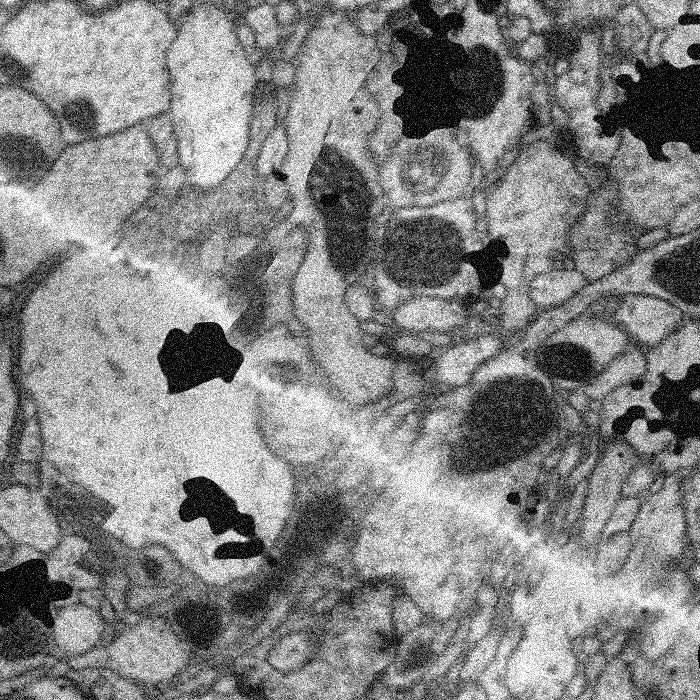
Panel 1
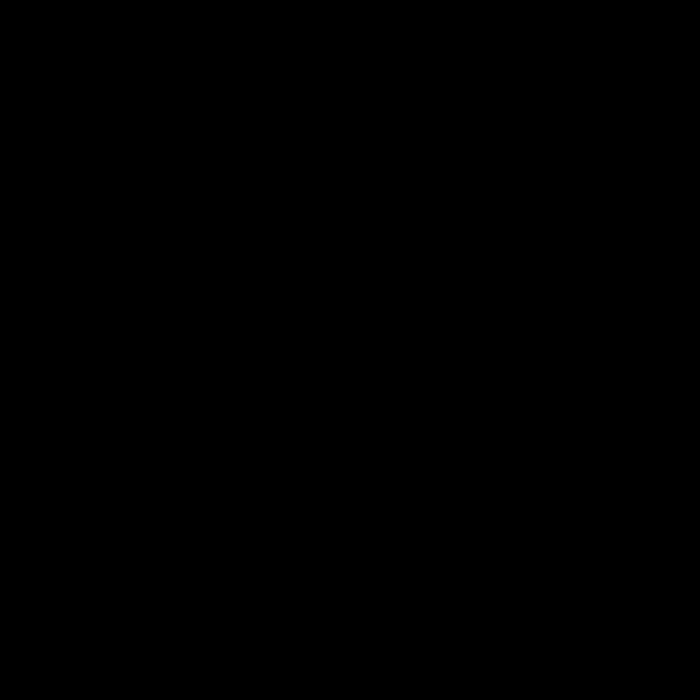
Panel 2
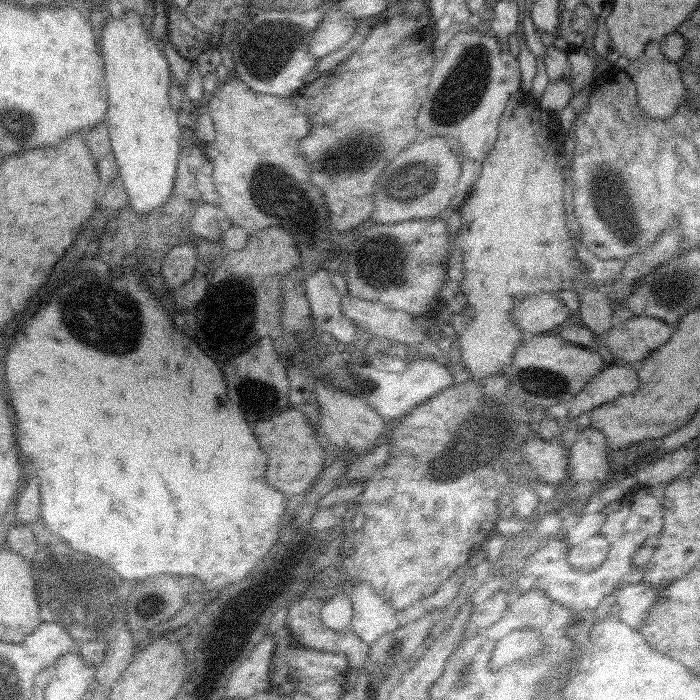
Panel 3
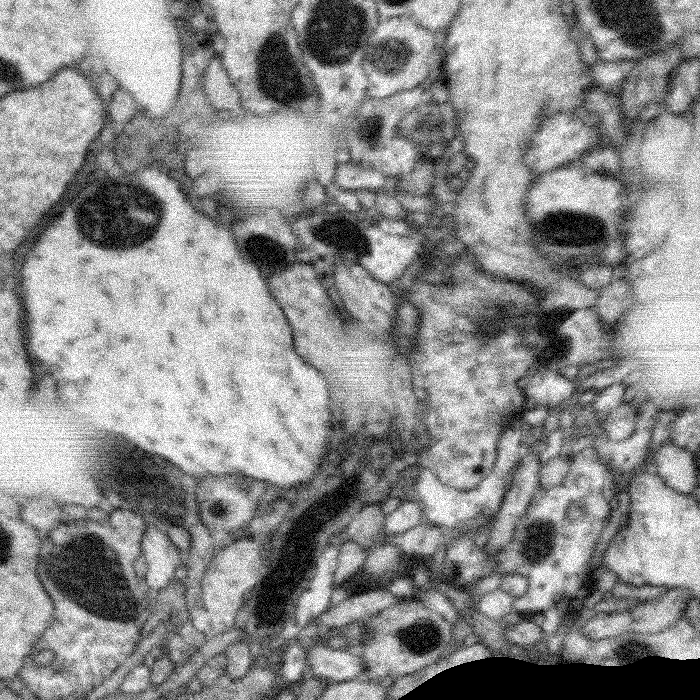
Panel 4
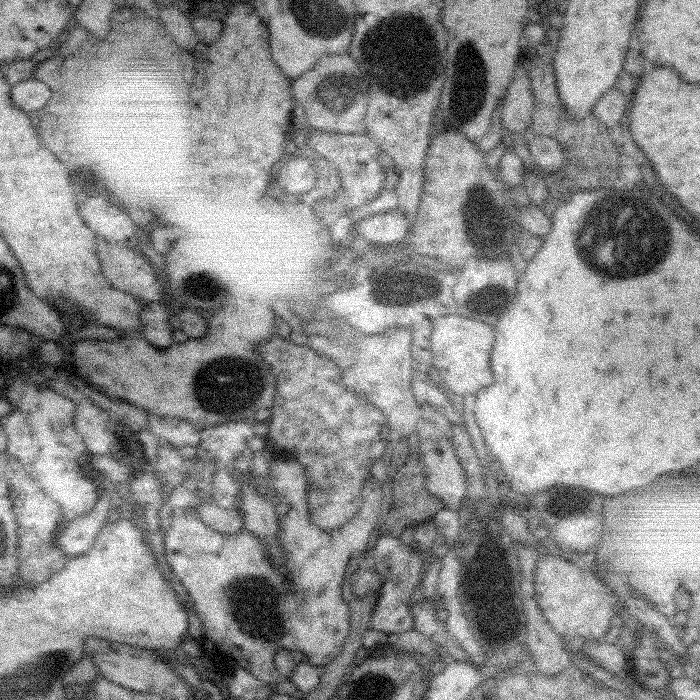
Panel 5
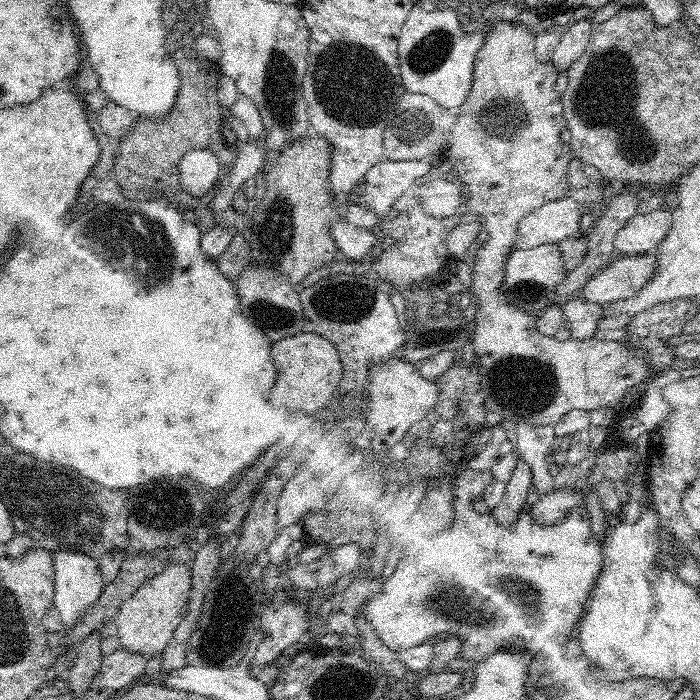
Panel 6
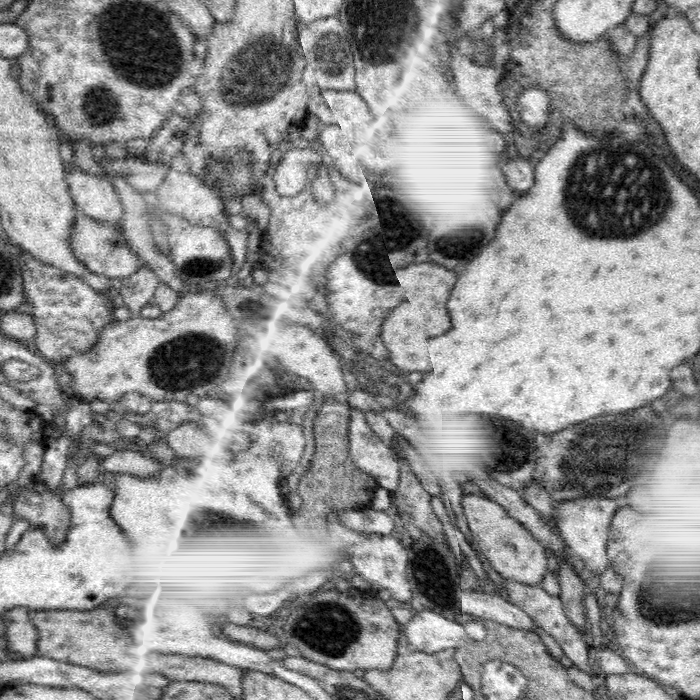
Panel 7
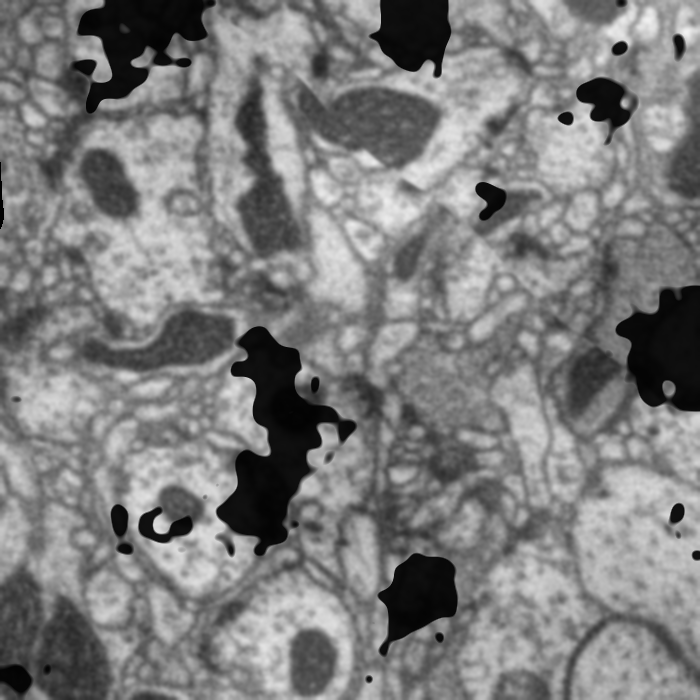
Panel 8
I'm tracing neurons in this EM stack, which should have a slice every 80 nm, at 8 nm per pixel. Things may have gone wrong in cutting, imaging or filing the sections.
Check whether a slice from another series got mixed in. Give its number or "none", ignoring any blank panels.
8

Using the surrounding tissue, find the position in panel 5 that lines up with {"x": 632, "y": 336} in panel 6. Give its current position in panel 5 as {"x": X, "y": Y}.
{"x": 104, "y": 330}

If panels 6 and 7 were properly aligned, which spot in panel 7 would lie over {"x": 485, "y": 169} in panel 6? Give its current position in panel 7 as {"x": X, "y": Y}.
{"x": 261, "y": 134}

